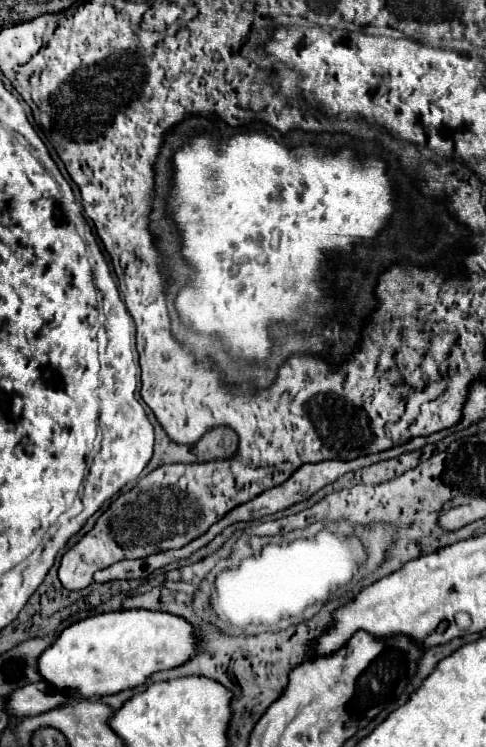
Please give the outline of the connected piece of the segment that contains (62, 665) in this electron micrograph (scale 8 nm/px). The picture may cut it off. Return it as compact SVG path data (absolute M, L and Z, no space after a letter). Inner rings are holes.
M117 610L67 626L39 658L39 674L71 698L109 696L135 688L151 674L187 662L195 654L195 634L179 616L151 610Z

